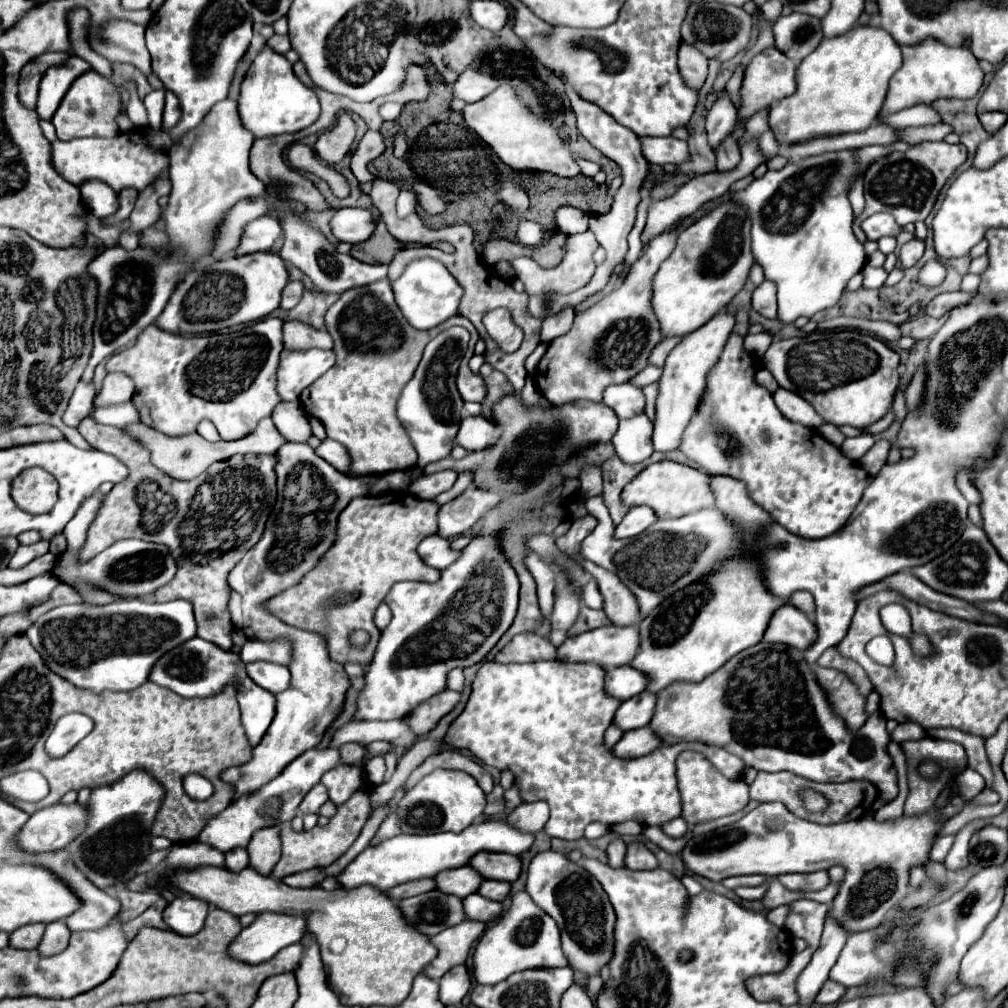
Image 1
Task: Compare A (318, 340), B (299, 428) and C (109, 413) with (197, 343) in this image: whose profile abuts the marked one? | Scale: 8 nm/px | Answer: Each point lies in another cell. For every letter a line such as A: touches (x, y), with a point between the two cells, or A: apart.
A: touches (282, 335)
B: touches (274, 407)
C: touches (137, 409)

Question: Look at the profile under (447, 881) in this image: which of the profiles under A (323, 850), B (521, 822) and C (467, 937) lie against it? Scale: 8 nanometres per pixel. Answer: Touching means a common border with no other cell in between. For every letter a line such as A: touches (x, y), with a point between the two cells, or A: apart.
A: apart
B: apart
C: apart

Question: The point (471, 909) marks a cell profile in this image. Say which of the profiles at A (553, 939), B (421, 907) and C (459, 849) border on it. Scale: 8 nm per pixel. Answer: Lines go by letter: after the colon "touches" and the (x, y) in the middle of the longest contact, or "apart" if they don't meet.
A: touches (498, 917)
B: touches (462, 909)
C: apart

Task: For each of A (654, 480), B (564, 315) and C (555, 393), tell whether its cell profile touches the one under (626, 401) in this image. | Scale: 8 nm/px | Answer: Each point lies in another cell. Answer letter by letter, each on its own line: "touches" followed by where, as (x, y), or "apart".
A: apart
B: apart
C: touches (610, 385)

